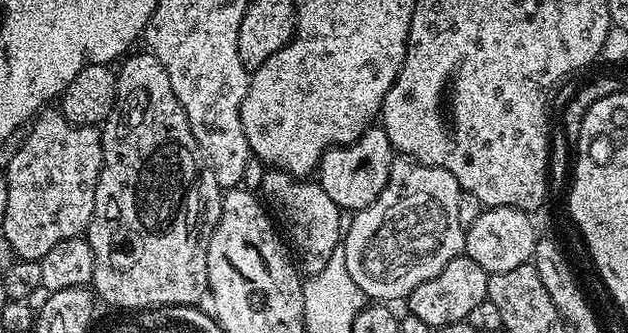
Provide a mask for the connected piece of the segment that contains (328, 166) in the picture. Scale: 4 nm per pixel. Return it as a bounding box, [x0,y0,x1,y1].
[317,125,395,213]

